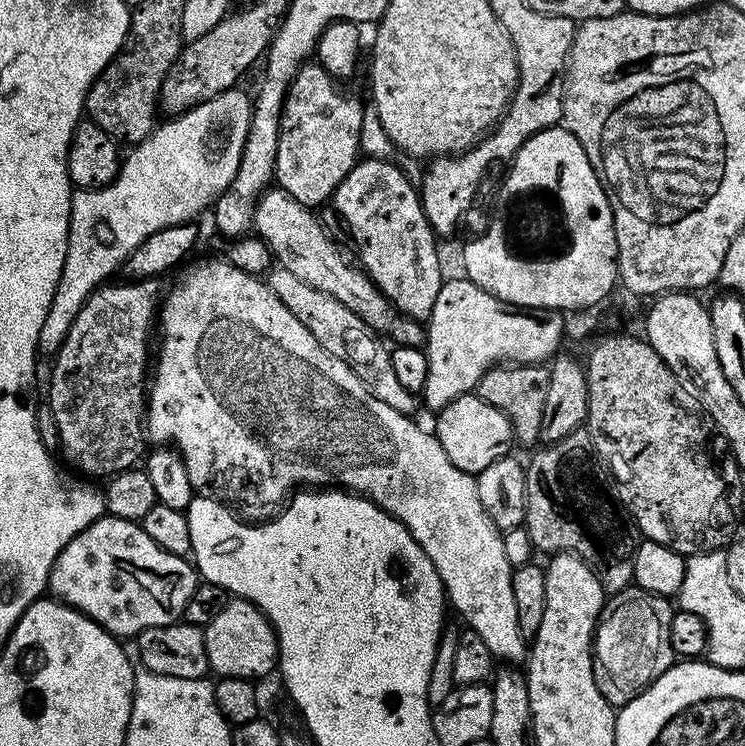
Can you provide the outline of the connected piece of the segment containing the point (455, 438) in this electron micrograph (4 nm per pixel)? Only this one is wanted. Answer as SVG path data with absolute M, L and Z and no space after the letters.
M475 394L458 397L454 402L439 409L437 416L440 417L436 420L434 434L442 450L446 450L446 458L450 458L450 462L458 466L458 470L478 474L486 470L490 462L505 455L511 449L508 447L513 447L512 427L504 411L482 402Z

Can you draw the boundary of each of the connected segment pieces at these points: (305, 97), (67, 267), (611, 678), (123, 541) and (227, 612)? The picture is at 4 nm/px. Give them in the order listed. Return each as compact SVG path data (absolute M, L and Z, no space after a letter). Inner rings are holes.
M319 62L303 64L290 86L290 90L284 99L284 110L280 119L280 137L278 138L278 150L276 151L276 175L275 183L290 198L302 202L307 208L313 210L327 205L332 199L334 190L350 174L350 170L361 155L360 131L364 104L356 96L348 92L339 92L337 81L323 68Z
M229 90L221 92L212 100L202 102L198 106L194 106L190 110L186 110L180 116L174 116L165 119L159 126L152 129L141 144L131 145L130 151L132 152L123 157L120 165L119 174L112 179L112 183L107 184L105 188L82 188L73 191L72 194L72 209L70 210L70 230L68 231L68 245L66 246L66 262L62 266L62 278L58 278L58 290L54 290L54 302L50 302L50 314L46 314L46 322L42 322L42 330L40 331L40 346L41 353L48 352L48 354L55 354L62 346L62 342L66 338L66 334L70 330L70 326L74 322L74 318L78 314L78 310L82 310L82 306L86 302L86 298L91 294L94 289L99 288L101 284L109 279L108 276L112 271L119 269L124 261L128 259L130 253L142 246L142 242L146 242L146 238L150 238L150 234L158 234L158 230L162 230L166 226L174 226L175 224L186 224L195 221L196 215L199 214L203 208L211 209L215 205L217 198L223 192L229 191L232 187L232 179L234 174L238 174L238 164L240 162L240 155L242 154L242 146L246 142L246 134L250 126L252 118L252 100L246 93L240 92L241 90ZM223 124L228 124L228 141L220 148L220 156L215 156L212 153L212 148L208 145L208 139L219 130Z
M636 590L633 593L633 596L625 595L625 600L617 608L607 609L606 615L597 623L592 642L594 682L602 698L617 710L629 704L656 679L658 673L674 663L670 646L673 605L668 605L671 603L665 597L656 596L653 592Z
M105 514L66 542L48 575L47 591L55 599L98 622L113 636L136 638L148 628L177 623L183 617L186 602L190 602L197 583L198 573L185 557L162 550L137 521Z
M229 599L214 622L203 625L203 630L208 667L213 673L217 672L217 677L229 676L256 682L259 676L268 676L271 672L273 675L277 671L280 644L276 640L276 632L262 609L254 607L249 600Z

